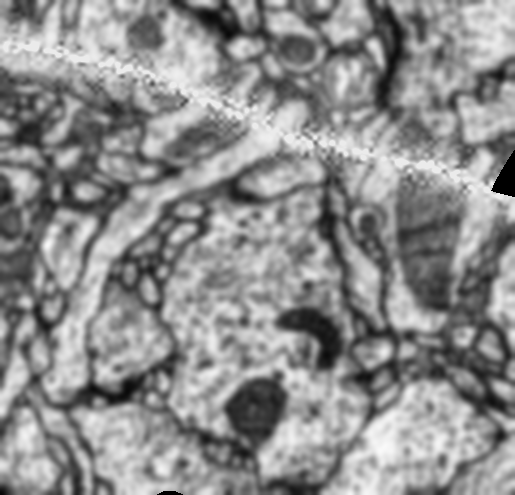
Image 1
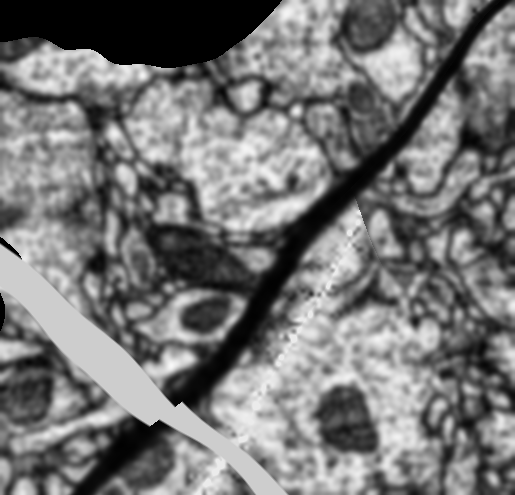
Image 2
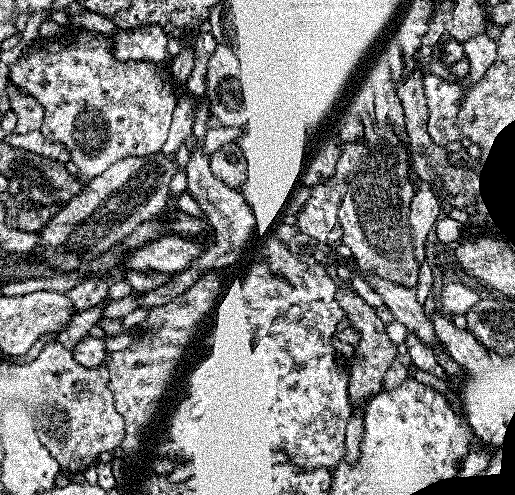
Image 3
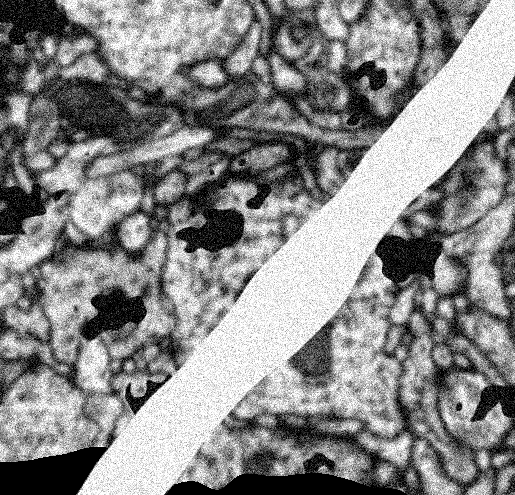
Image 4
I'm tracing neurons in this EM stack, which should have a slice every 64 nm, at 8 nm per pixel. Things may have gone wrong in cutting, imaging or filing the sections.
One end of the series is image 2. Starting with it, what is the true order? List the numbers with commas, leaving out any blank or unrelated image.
2, 4, 3, 1

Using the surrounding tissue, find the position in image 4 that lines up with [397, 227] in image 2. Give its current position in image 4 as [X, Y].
[344, 163]

